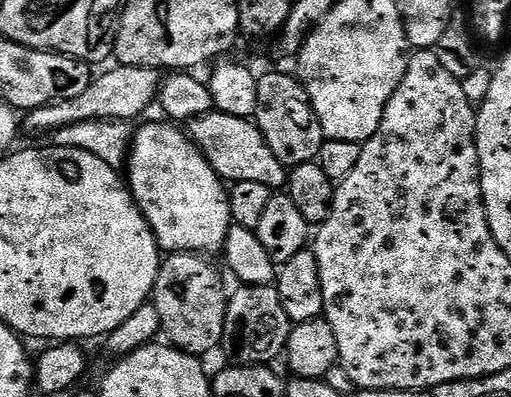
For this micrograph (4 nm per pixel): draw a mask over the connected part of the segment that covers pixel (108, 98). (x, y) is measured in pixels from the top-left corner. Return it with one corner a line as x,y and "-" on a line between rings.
113,64
113,69
108,69
104,74
93,76
90,87
82,91
82,95
73,97
61,97
58,101
51,101
37,109
29,109
23,114
22,125
25,130
32,133
48,133
61,129
63,125
73,125
75,121
86,121
89,119
103,119
105,121
126,121
135,122
135,117
140,117
151,105
157,104
160,96
160,86
162,84
162,73
159,69
142,67
141,65

